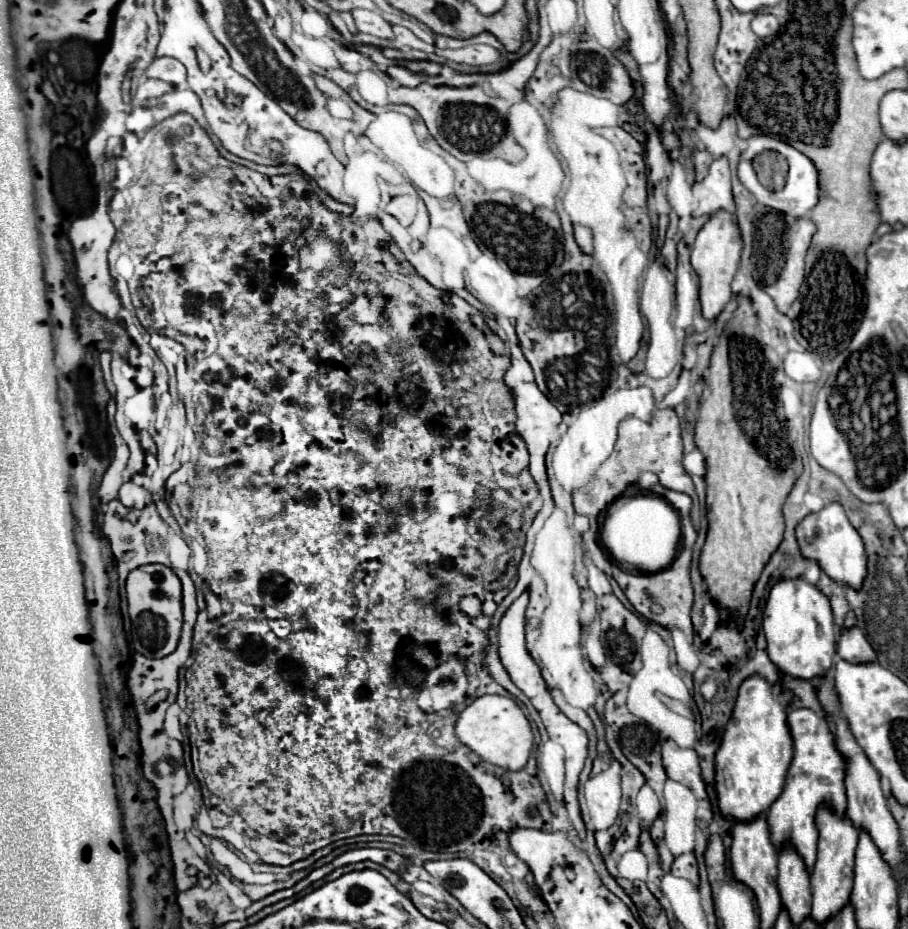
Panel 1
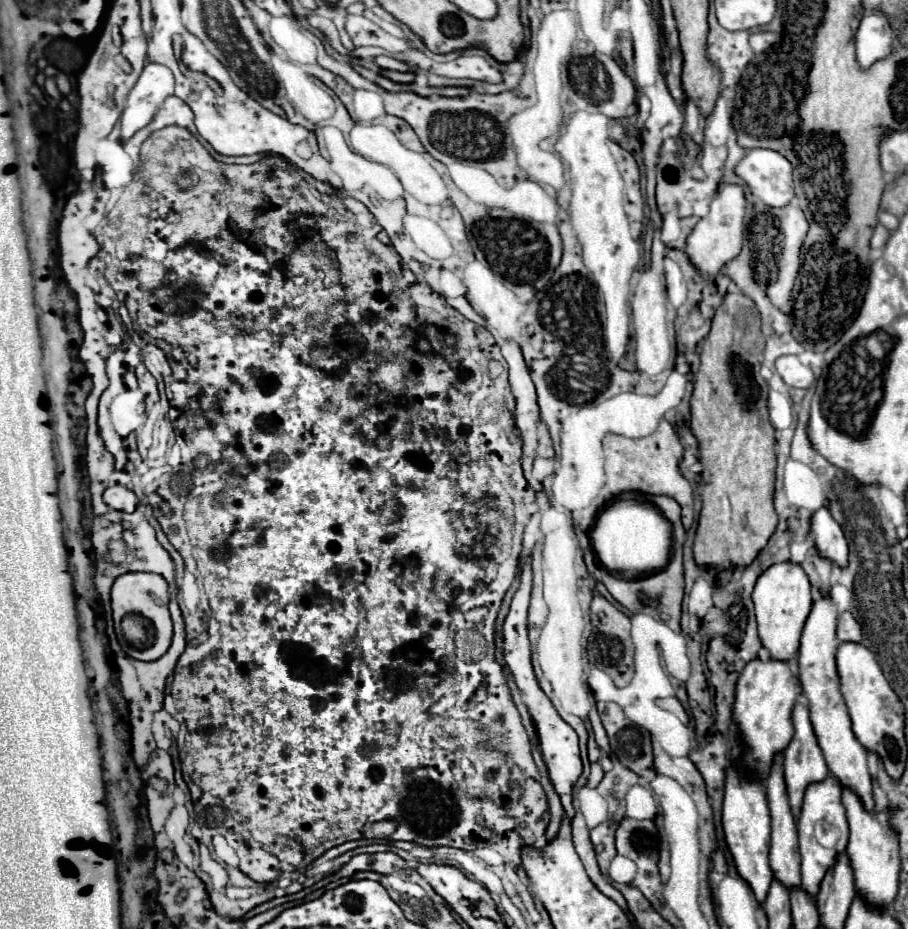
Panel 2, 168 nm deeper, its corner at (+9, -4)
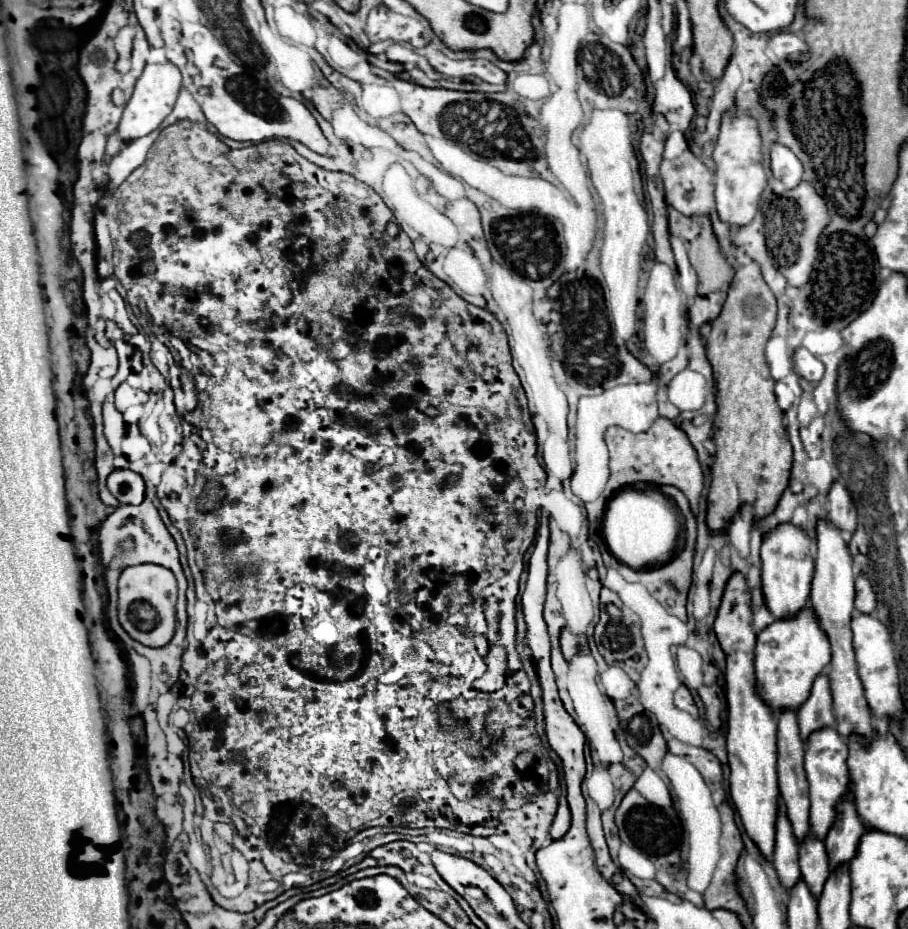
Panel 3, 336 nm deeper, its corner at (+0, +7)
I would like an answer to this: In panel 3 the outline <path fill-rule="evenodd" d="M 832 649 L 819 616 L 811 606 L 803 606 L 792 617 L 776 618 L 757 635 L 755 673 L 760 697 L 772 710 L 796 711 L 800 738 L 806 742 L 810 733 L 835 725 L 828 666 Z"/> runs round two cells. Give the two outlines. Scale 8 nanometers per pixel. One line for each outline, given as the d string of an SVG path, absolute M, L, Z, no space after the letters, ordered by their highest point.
M803 606L792 617L776 618L757 635L755 673L760 697L772 710L796 711L808 699L813 681L828 669L832 649L819 616L811 606Z
M829 672L820 673L813 681L808 699L796 710L800 738L806 742L810 733L835 725Z

